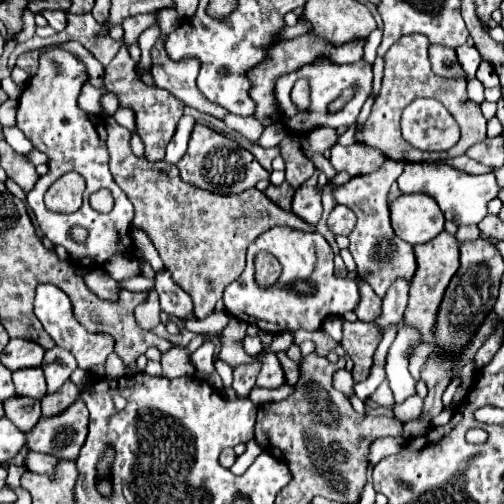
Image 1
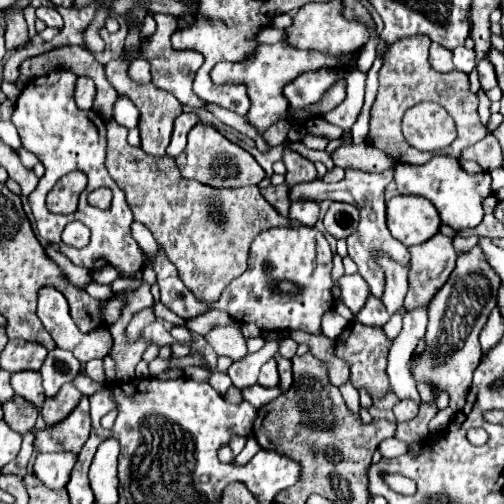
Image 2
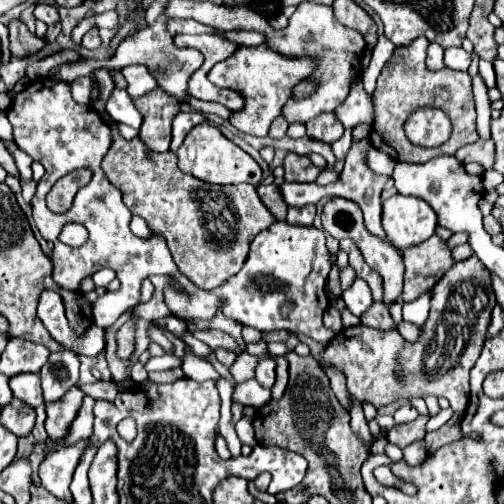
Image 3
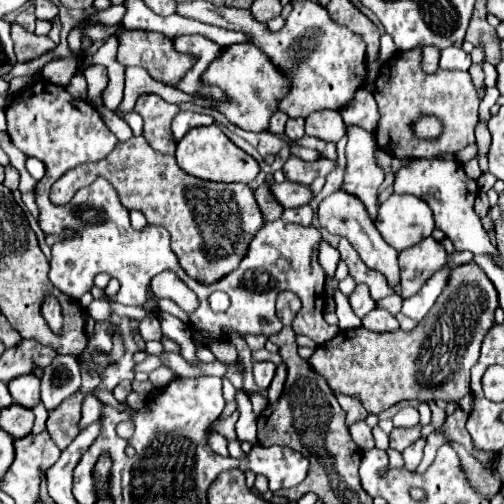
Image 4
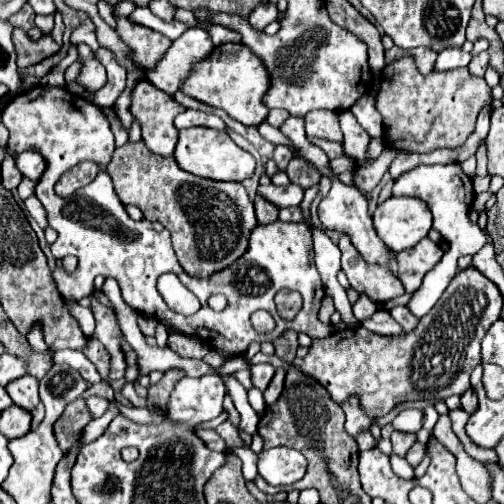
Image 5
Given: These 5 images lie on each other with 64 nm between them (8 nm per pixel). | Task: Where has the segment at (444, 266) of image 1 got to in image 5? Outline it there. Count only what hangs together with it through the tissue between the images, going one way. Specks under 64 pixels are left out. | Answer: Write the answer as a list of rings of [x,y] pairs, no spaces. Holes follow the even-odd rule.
[[[424,238],[414,248],[396,254],[398,278],[402,280],[406,292],[416,292],[420,288],[424,274],[440,262],[442,254],[442,248],[434,244],[430,238]]]

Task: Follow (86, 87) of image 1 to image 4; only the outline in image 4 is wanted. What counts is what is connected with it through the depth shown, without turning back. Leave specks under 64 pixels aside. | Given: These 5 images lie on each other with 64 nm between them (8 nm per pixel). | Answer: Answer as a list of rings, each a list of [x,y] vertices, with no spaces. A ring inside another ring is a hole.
[[[82,74],[74,76],[66,90],[70,92],[71,96],[76,96],[80,100],[87,98],[87,82]]]

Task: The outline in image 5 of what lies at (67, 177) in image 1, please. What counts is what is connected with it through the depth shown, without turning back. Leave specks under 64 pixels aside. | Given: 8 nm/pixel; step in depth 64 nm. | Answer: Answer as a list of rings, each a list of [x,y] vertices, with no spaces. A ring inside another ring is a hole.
[[[142,140],[116,148],[108,172],[120,202],[138,206],[146,220],[166,226],[172,234],[172,248],[178,262],[190,276],[208,276],[246,252],[256,216],[240,182],[214,182],[184,172],[172,156],[156,156]],[[84,161],[70,168],[56,184],[56,194],[60,196],[70,196],[72,192],[76,192],[78,188],[86,186],[88,182],[94,180],[98,172],[98,166],[95,162]]]

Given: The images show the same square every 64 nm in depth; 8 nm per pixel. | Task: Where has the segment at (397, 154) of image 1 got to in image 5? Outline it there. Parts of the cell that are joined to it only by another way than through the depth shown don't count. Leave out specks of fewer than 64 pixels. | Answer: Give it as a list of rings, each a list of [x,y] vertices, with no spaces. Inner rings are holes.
[[[404,57],[388,64],[382,72],[382,86],[378,92],[376,108],[384,118],[386,146],[406,152],[432,152],[436,148],[462,146],[474,130],[476,118],[482,108],[492,106],[490,86],[472,76],[468,68],[452,72],[431,72],[422,75],[413,58]]]

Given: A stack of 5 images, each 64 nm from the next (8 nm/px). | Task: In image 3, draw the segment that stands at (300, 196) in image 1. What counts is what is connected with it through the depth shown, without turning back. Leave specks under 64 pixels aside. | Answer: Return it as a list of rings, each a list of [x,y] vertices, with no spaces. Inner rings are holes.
[[[302,206],[302,208],[288,208],[286,222],[290,224],[304,224],[310,226],[316,216],[316,206]]]

